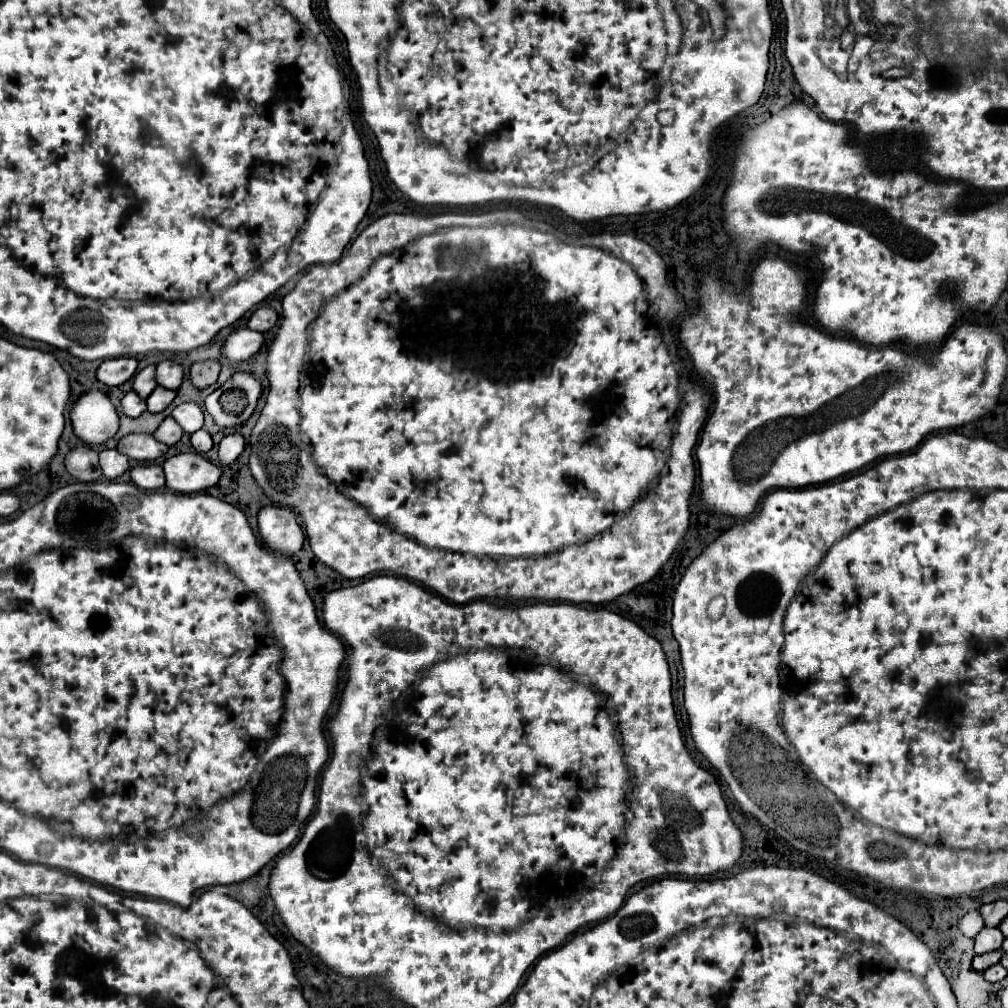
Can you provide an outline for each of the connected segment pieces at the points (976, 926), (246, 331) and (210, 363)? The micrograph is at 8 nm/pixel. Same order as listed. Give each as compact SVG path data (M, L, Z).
M979 910L967 912L967 914L961 918L961 924L959 924L959 928L963 930L963 934L969 936L969 938L975 938L983 926L985 926L985 924L983 924L983 916L981 916Z
M239 328L227 336L223 350L231 362L241 362L251 358L261 348L261 344L263 344L263 334L251 328Z
M205 360L205 362L195 362L191 366L191 382L197 388L207 388L217 382L217 376L221 372L221 364L217 360Z

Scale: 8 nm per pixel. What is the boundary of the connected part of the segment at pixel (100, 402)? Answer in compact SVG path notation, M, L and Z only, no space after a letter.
M95 388L77 398L69 418L73 432L87 444L103 444L119 430L119 416L113 402L105 392Z

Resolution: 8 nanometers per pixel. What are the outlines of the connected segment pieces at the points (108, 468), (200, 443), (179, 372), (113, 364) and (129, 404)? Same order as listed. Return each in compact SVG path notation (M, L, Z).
M115 448L101 450L99 452L99 460L101 460L103 476L109 478L109 480L115 480L117 476L121 476L129 468L129 458L125 454L117 452Z
M203 428L191 434L191 444L193 444L193 448L195 448L199 454L209 452L209 450L211 450L211 446L213 446L209 432L207 432L207 430L203 430Z
M163 360L157 364L157 384L169 390L177 390L183 382L183 366L173 360Z
M135 358L105 360L97 370L97 378L99 378L99 382L103 382L107 386L121 386L135 374L135 370L137 370Z
M131 390L129 394L125 394L125 398L123 398L121 404L123 404L123 412L125 412L127 416L131 416L131 418L137 418L139 414L143 414L143 412L147 410L145 400L139 398L133 390Z

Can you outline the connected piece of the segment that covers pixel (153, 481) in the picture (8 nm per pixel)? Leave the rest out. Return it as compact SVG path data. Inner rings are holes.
M143 464L131 468L131 480L143 490L159 490L165 486L163 468L159 464Z

